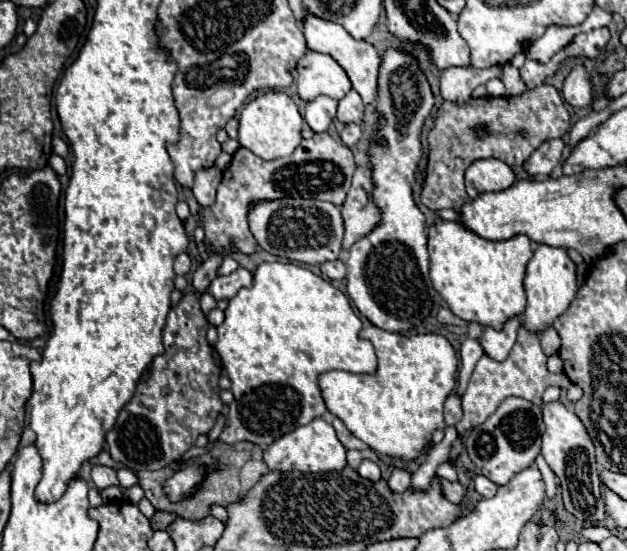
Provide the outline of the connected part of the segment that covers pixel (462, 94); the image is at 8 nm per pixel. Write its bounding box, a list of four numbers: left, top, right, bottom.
[439,66,499,104]

